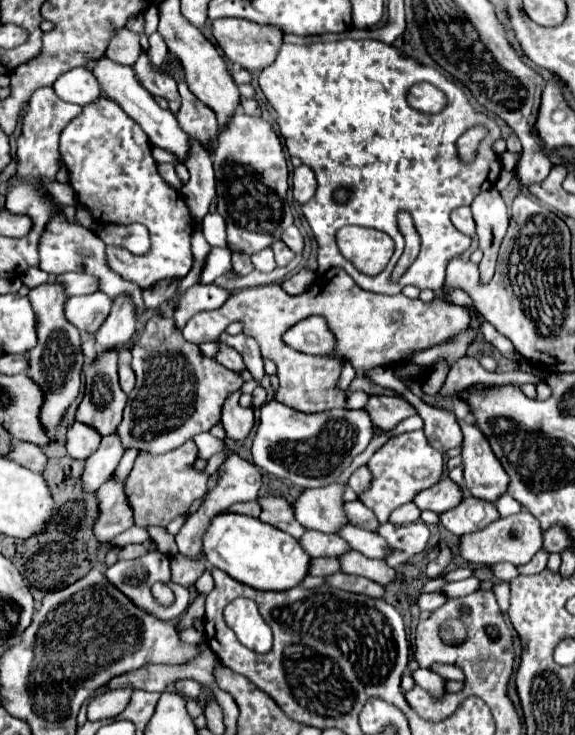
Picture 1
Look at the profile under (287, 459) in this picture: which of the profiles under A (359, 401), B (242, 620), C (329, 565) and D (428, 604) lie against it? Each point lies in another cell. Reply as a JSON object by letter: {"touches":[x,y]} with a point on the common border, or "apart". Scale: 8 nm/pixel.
{"A":{"touches":[354,409]},"B":"apart","C":"apart","D":"apart"}

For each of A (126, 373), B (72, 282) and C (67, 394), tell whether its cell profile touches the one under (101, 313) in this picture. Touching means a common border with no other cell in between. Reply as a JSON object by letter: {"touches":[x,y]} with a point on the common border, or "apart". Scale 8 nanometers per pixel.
{"A":"apart","B":{"touches":[82,294]},"C":{"touches":[68,320]}}

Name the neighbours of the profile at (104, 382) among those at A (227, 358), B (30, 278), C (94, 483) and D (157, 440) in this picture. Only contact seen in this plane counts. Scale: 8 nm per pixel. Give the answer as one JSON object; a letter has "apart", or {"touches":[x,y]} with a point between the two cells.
{"A":"apart","B":"apart","C":{"touches":[110,435]},"D":{"touches":[122,413]}}

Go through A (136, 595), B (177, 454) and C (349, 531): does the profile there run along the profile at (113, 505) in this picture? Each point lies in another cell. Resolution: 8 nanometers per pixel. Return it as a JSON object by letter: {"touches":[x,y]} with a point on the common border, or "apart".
{"A":"apart","B":{"touches":[128,504]},"C":"apart"}

